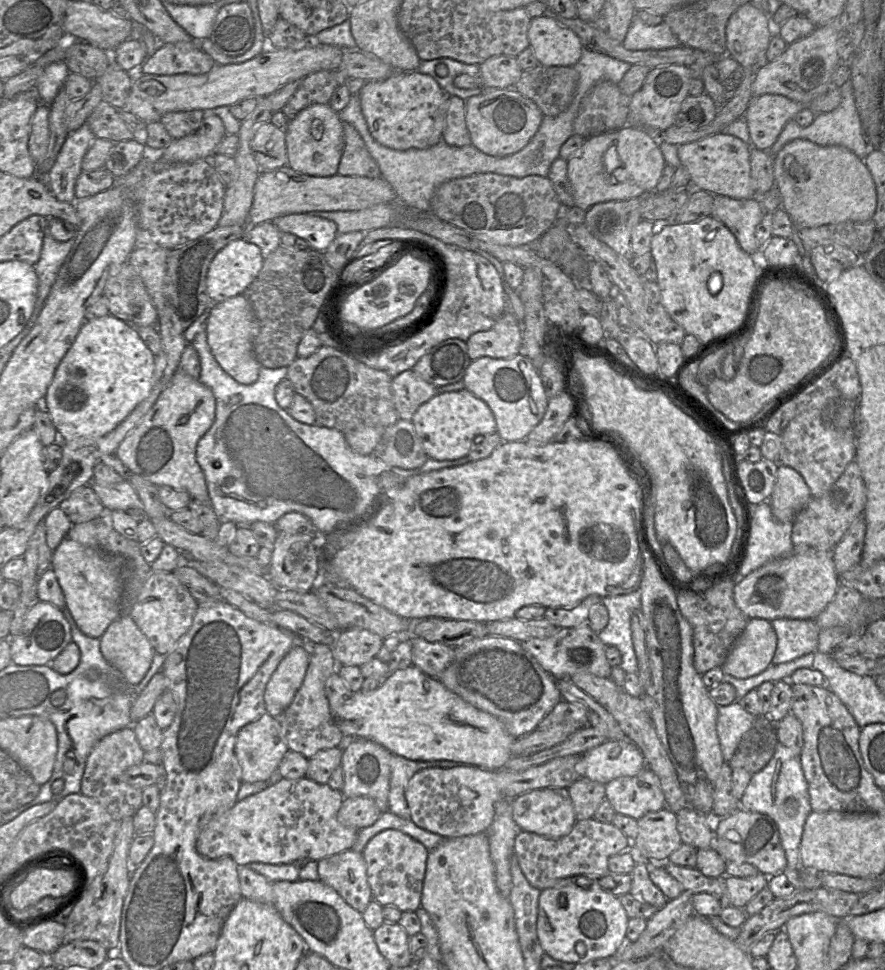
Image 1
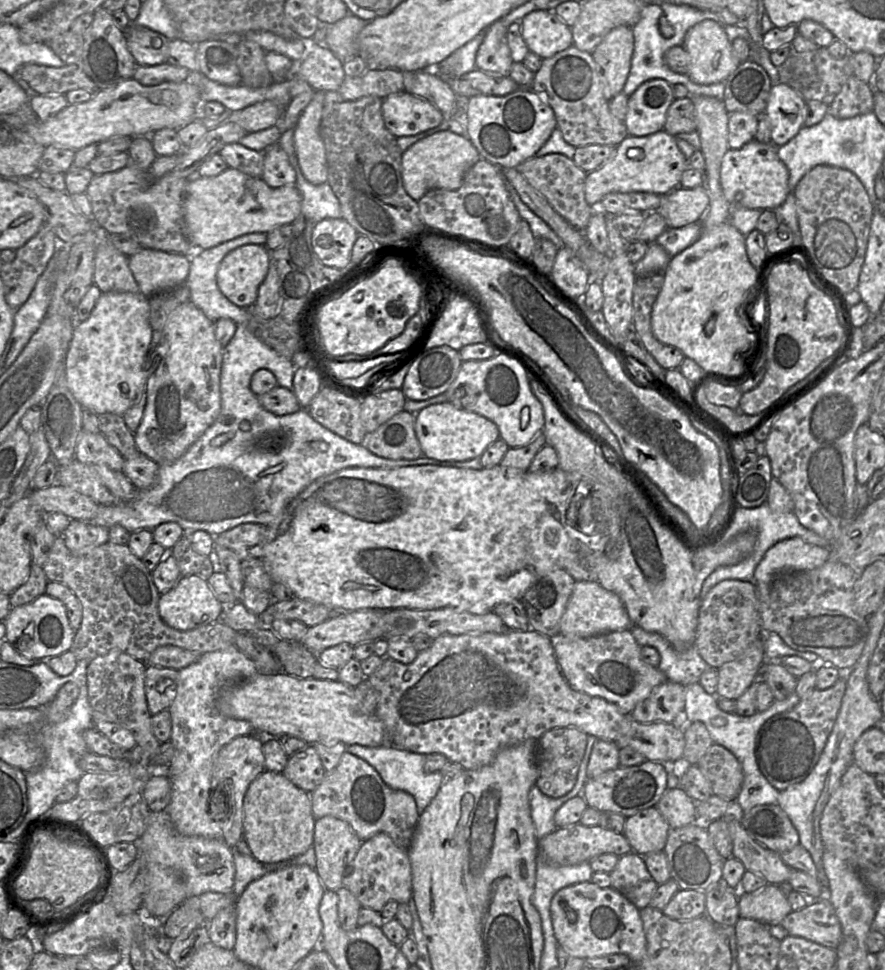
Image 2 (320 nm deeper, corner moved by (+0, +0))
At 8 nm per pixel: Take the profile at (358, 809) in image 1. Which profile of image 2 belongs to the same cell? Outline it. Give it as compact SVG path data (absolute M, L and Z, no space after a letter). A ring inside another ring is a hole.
M324 816L315 820L315 870L327 890L337 892L343 886L343 877L351 869L362 842L351 826L341 819Z

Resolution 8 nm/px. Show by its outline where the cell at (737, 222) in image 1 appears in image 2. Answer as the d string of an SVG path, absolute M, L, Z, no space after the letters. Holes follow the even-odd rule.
M703 185L691 189L679 186L661 196L656 212L665 219L667 228L679 228L699 222L707 212L709 203Z

